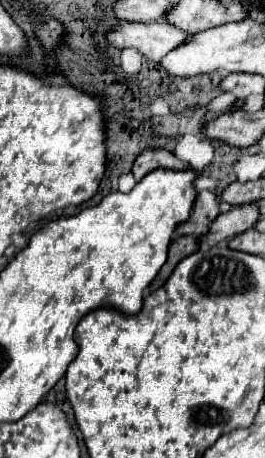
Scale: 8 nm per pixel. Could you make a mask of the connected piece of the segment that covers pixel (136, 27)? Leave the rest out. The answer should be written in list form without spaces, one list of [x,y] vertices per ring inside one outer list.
[[[154,21],[154,23],[116,23],[106,33],[106,41],[116,49],[138,49],[148,61],[160,61],[168,51],[186,41],[184,31],[176,27]]]

